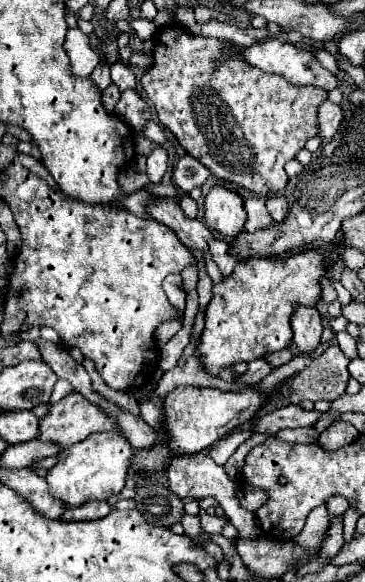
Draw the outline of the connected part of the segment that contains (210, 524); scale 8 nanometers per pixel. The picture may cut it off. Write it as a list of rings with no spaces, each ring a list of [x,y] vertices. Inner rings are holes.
[[[200,509],[200,513],[198,513],[198,517],[200,517],[200,525],[202,525],[202,529],[204,529],[206,533],[220,533],[220,529],[226,525],[226,519],[216,517],[216,515],[208,515],[208,513],[202,511],[202,509]]]

